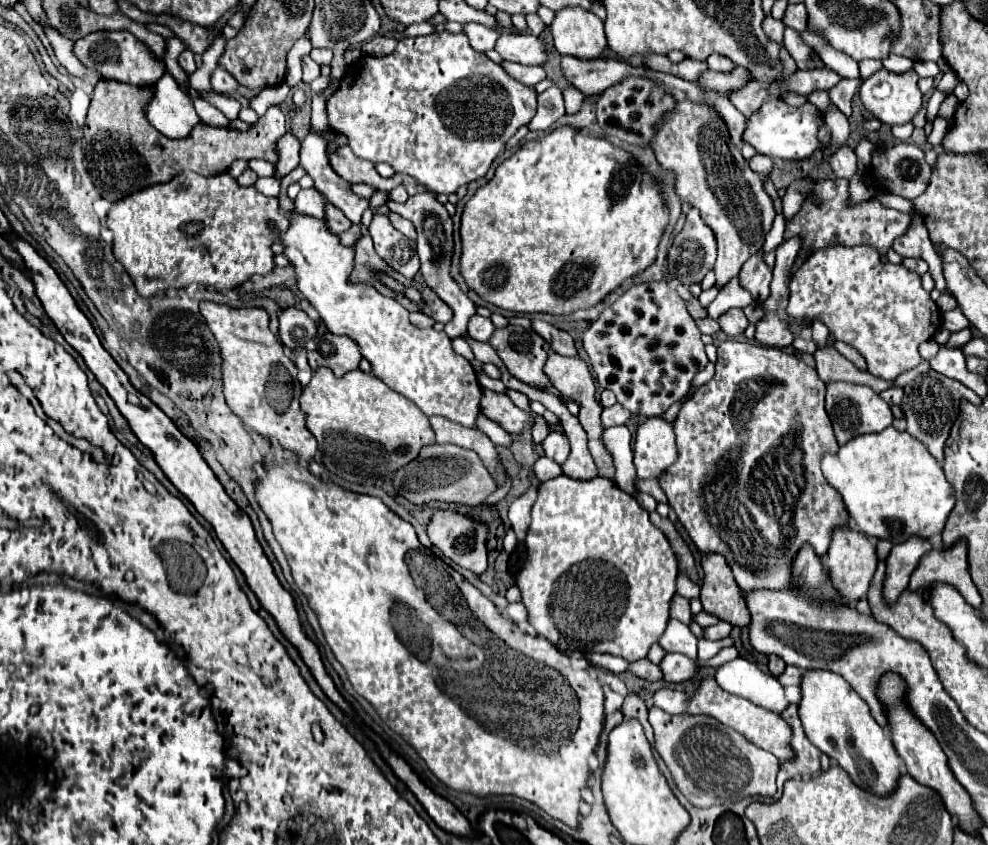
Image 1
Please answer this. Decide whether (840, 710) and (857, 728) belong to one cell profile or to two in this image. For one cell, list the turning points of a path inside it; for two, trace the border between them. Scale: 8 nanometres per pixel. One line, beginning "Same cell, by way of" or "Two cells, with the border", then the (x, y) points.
Same cell, by way of (851, 715)

